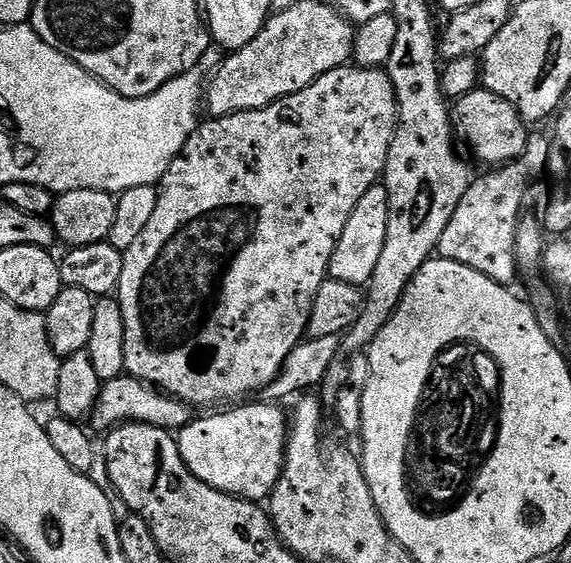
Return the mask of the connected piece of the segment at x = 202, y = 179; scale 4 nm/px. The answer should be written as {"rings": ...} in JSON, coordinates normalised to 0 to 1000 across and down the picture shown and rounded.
{"rings":[[[629,117],[578,124],[564,131],[564,139],[536,153],[536,160],[522,160],[522,167],[508,167],[464,192],[412,199],[345,218],[343,229],[322,254],[322,263],[301,282],[291,309],[277,321],[277,366],[263,385],[256,409],[249,409],[245,421],[235,428],[235,437],[215,448],[217,471],[207,531],[221,586],[219,663],[278,689],[291,703],[322,710],[338,721],[399,721],[408,714],[447,705],[441,703],[447,696],[461,698],[494,657],[515,615],[534,602],[553,524],[564,501],[576,496],[574,474],[585,437],[592,437],[592,423],[599,423],[599,409],[606,409],[606,394],[613,394],[620,366],[634,359],[634,345],[667,325],[692,229],[694,169],[678,126]]]}

